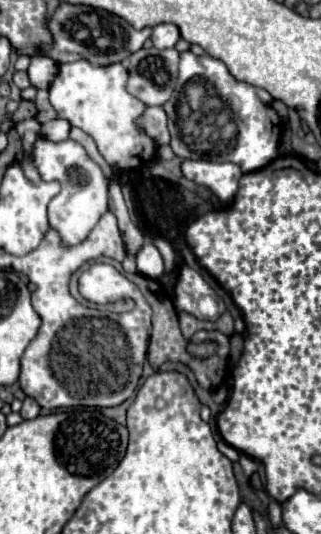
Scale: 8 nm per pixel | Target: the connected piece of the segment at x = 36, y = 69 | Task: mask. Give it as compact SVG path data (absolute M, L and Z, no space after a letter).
M44 55L32 57L32 63L28 67L28 75L30 75L30 81L34 87L50 87L56 73L58 73L56 61L52 61L50 57L44 57Z

